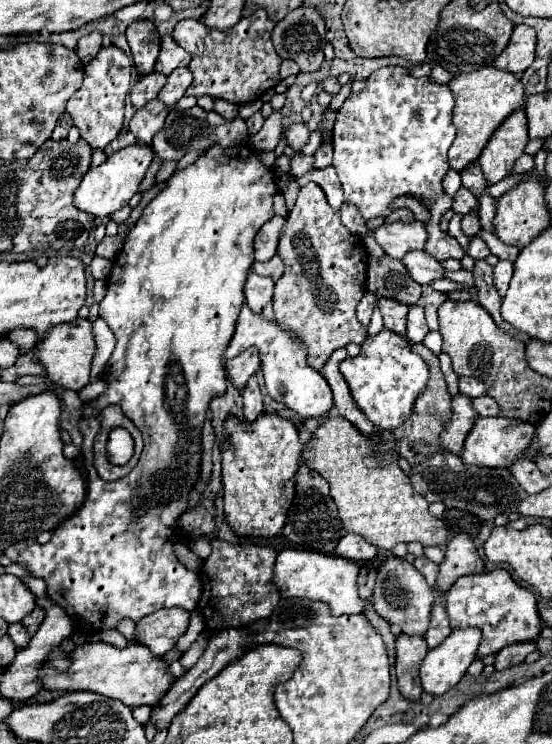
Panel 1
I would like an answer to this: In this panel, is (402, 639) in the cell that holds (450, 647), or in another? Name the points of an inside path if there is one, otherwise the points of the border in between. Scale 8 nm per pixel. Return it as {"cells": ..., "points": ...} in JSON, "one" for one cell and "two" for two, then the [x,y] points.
{"cells":"two","points":[[422,691],[419,670],[421,664],[423,663],[423,660],[425,659],[425,656],[427,656],[427,652],[429,652],[430,649]]}

